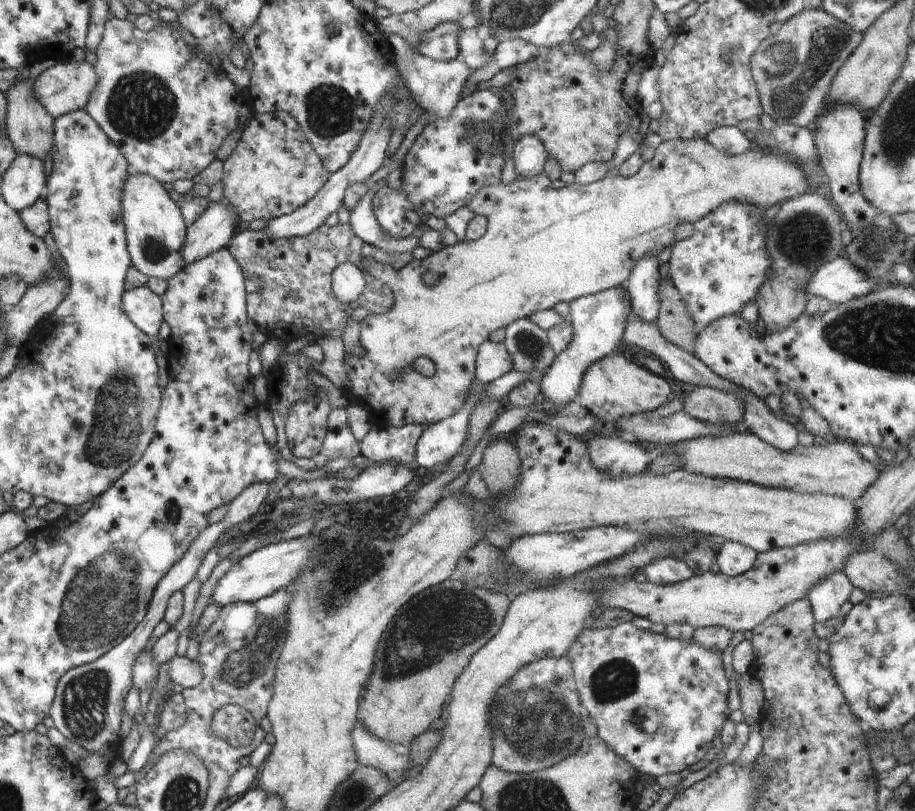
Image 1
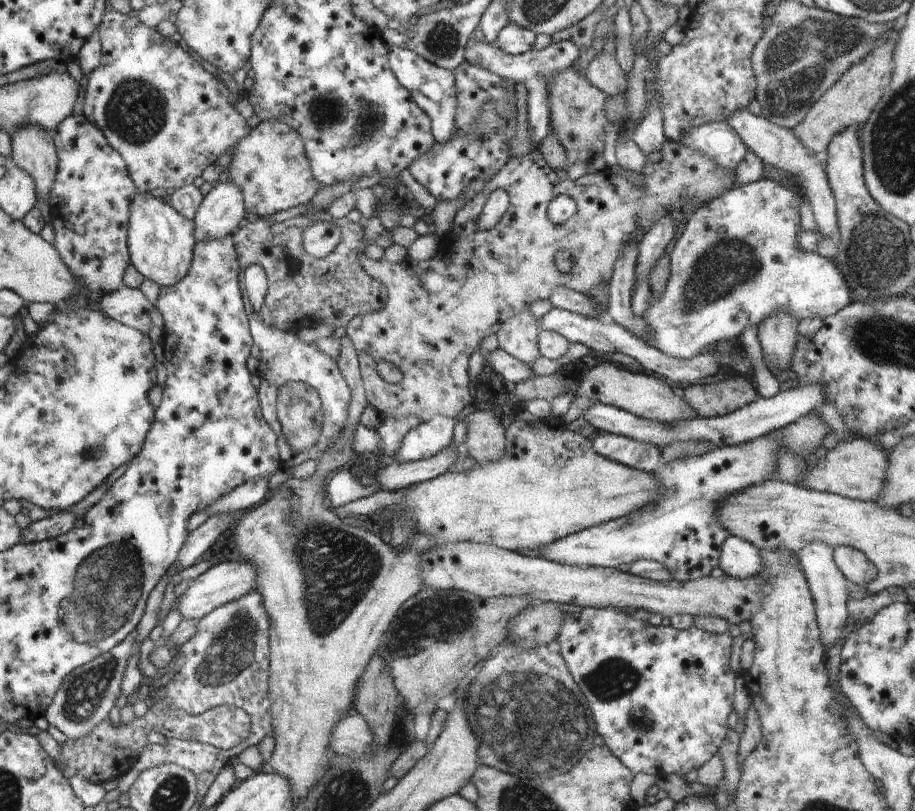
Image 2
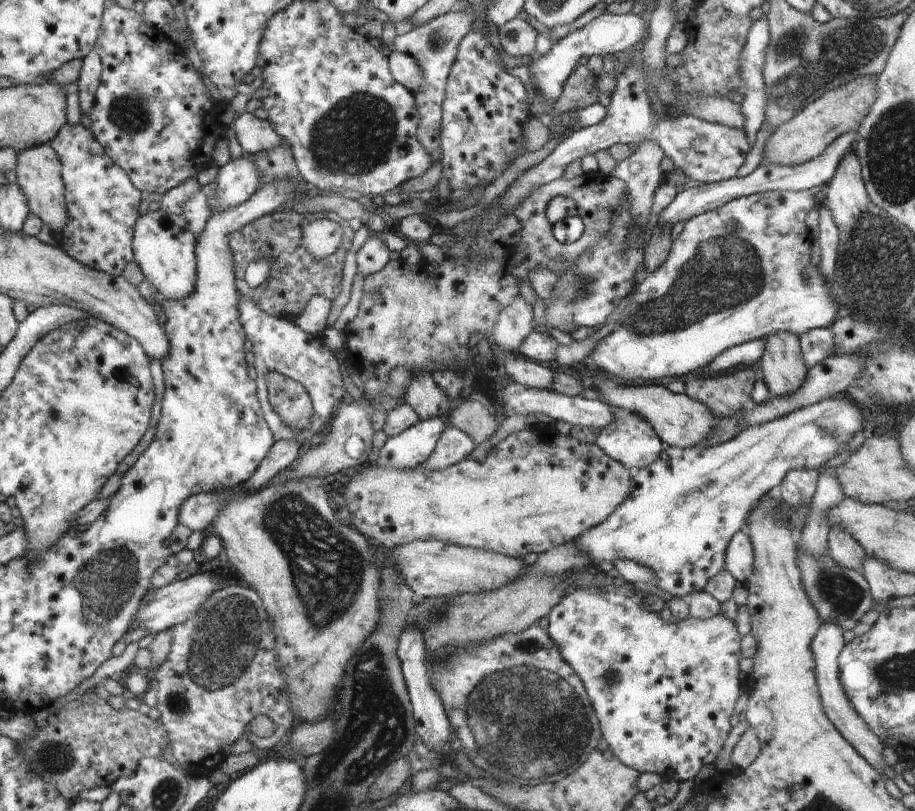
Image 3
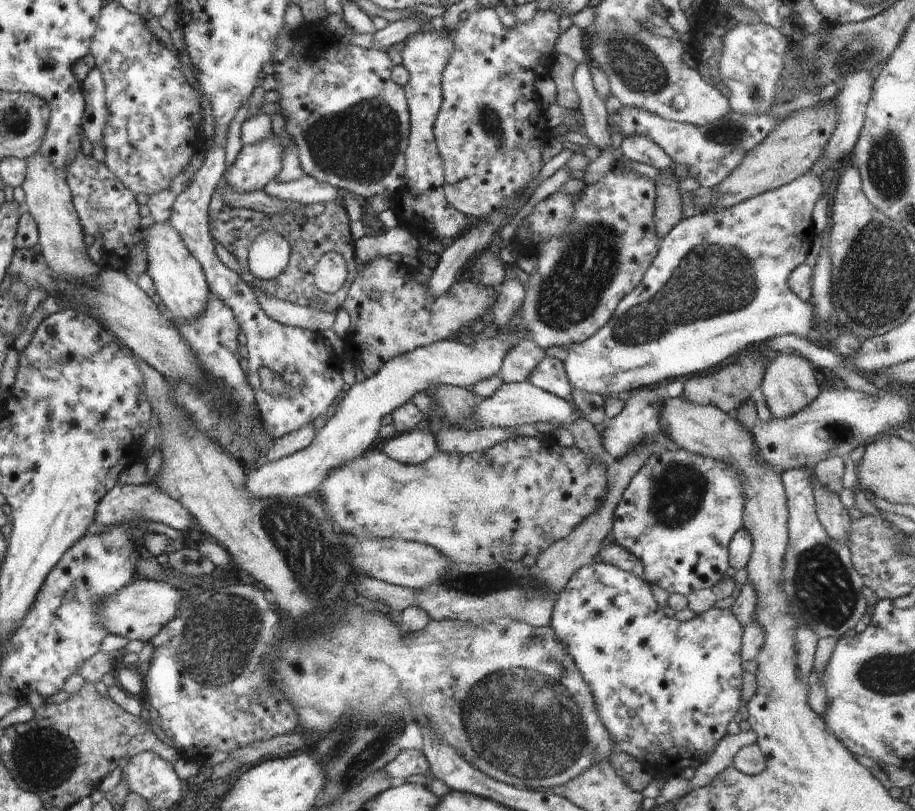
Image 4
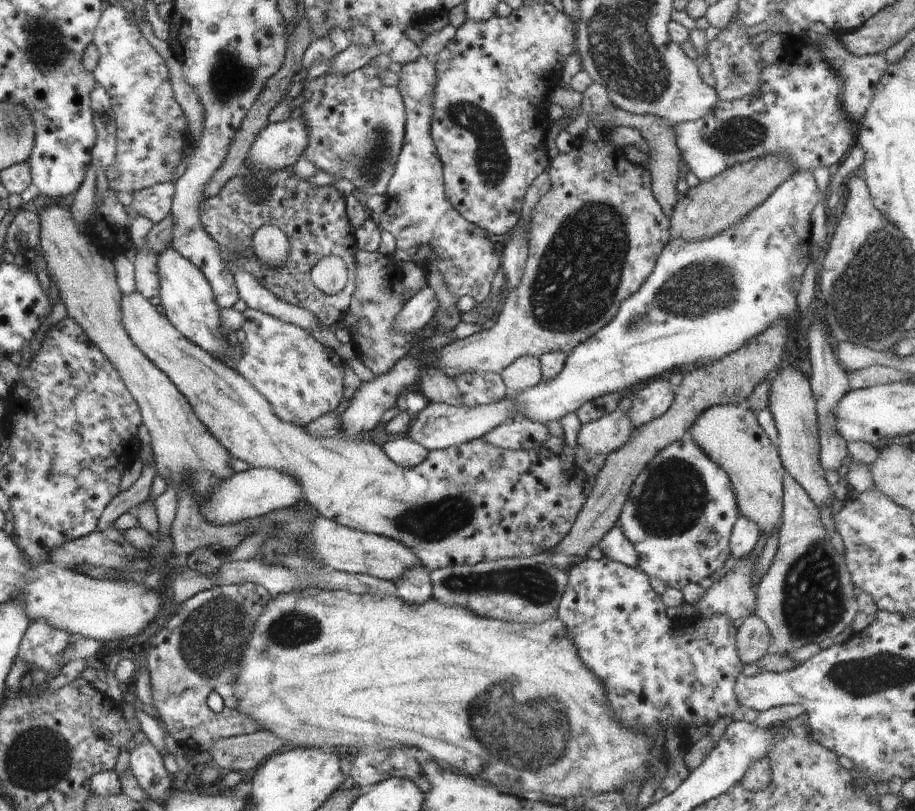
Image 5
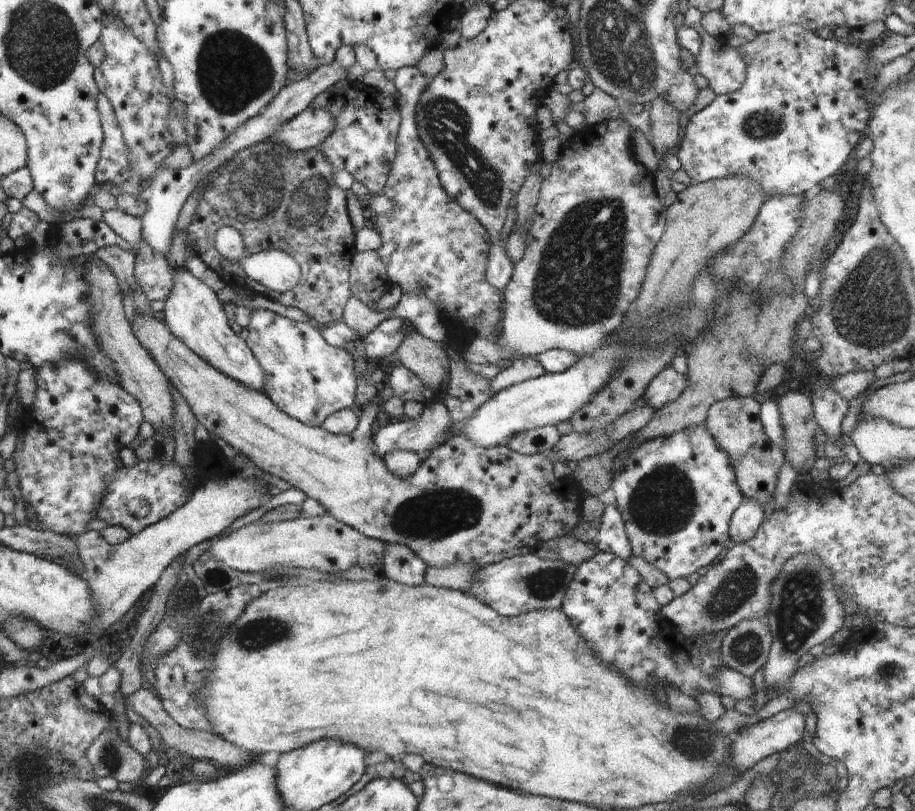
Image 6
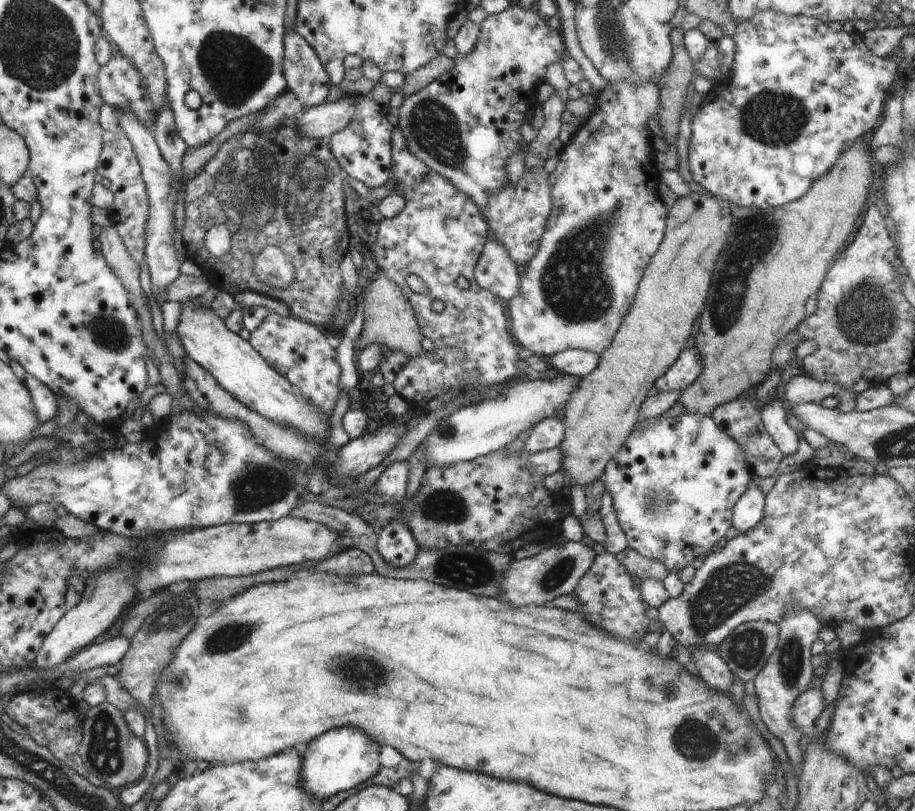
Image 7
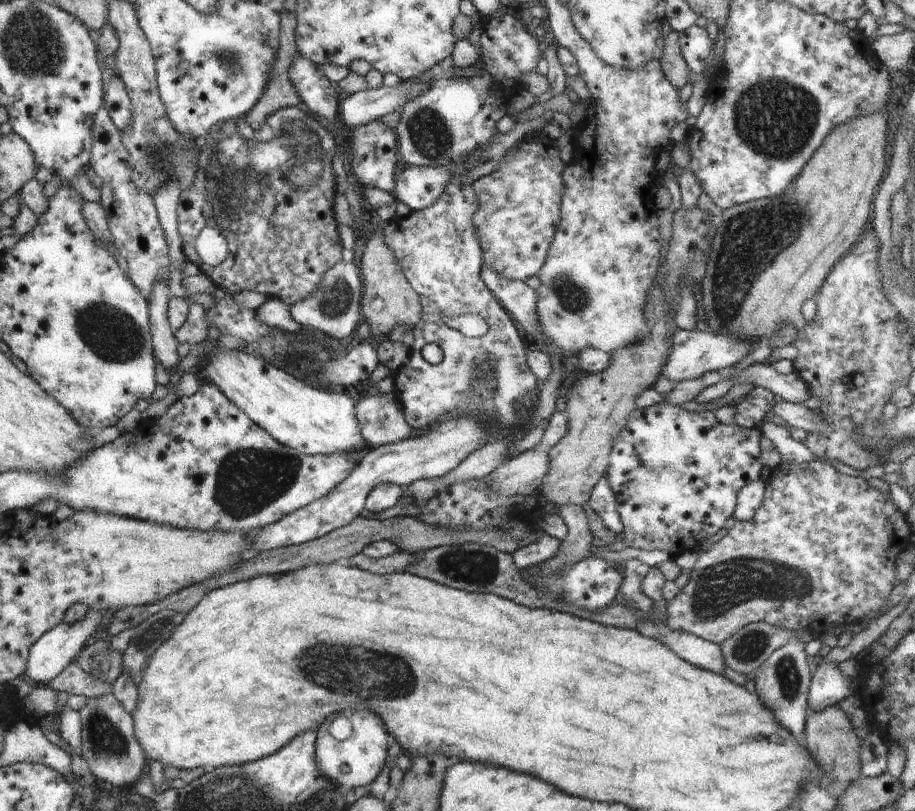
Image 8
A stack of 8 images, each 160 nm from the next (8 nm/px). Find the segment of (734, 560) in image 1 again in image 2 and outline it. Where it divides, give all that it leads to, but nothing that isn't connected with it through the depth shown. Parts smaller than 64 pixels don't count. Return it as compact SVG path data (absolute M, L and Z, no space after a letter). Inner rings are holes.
M728 535L722 543L719 567L728 577L745 579L758 575L763 566L762 552L747 540Z

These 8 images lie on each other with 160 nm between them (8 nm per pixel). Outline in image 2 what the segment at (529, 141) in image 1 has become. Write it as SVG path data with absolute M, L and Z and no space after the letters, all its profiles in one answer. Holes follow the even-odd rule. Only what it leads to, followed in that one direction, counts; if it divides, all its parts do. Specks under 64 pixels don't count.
M473 37L465 50L465 60L474 65L480 65L491 73L503 79L517 82L525 82L527 86L527 117L531 144L534 150L539 151L543 140L550 134L550 109L548 102L547 80L559 70L576 65L579 57L579 48L570 40L552 43L541 51L530 50L519 55L509 55L500 47L492 44L476 41Z

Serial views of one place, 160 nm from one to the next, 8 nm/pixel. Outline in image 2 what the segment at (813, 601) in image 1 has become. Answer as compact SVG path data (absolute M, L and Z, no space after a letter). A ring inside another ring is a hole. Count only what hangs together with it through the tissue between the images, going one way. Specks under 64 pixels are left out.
M818 541L808 543L796 554L796 560L805 574L815 607L816 622L820 631L820 642L826 646L832 644L842 634L842 627L850 626L850 613L846 609L849 594L846 588L847 579L836 566L833 548Z

